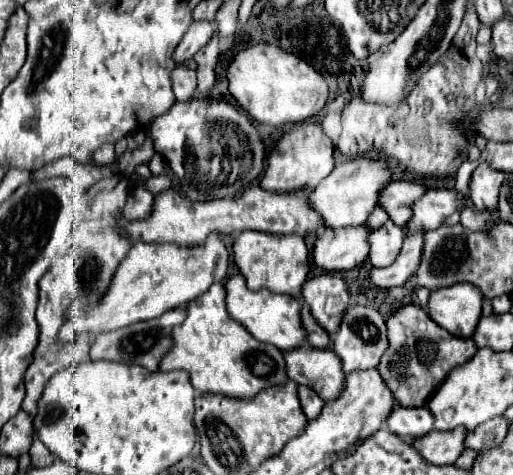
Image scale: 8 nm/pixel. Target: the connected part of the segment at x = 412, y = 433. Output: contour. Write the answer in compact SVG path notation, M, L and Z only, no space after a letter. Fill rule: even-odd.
M396 406L386 420L386 426L404 440L416 440L426 436L434 428L434 418L428 406L420 406L420 410Z

